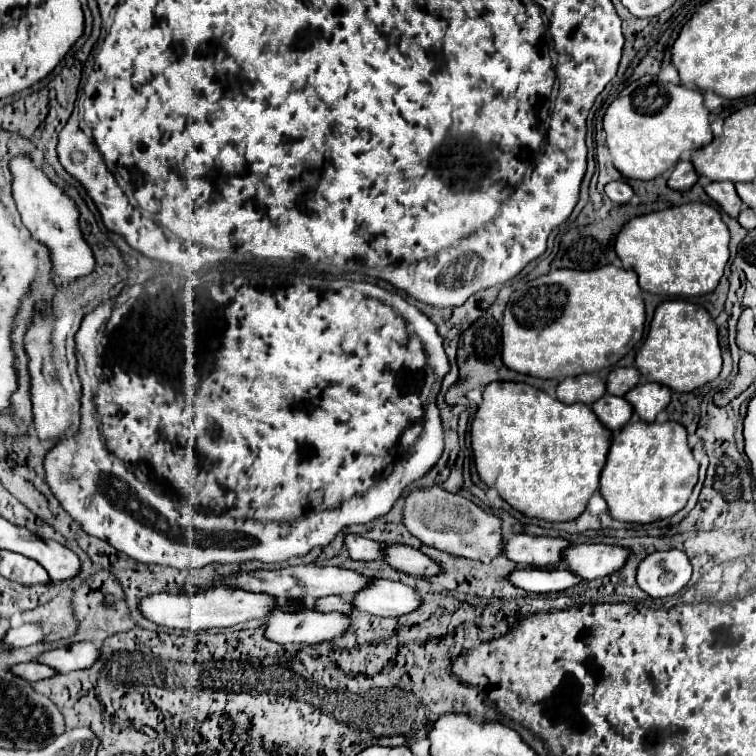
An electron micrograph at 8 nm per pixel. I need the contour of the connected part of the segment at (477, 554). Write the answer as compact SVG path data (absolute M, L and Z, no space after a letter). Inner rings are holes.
M429 487L429 489L415 489L405 499L405 511L403 511L403 523L405 527L421 539L425 545L441 549L449 555L477 559L481 563L491 563L495 557L505 555L505 539L501 535L501 519L493 513L487 513L473 501L453 495L441 487Z

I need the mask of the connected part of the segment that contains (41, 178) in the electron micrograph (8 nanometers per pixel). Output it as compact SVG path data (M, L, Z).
M19 155L11 159L11 173L15 177L13 181L13 199L17 203L17 209L23 217L23 225L31 231L31 237L43 243L51 253L53 263L53 283L57 287L65 287L73 283L75 279L81 279L89 275L95 267L93 253L89 245L85 243L81 231L79 231L79 211L75 203L63 195L63 191L53 185L47 175L31 163L27 155Z

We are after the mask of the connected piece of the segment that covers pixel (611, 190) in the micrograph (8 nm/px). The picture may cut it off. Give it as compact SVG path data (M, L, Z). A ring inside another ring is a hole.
M611 181L611 183L607 183L607 185L605 185L605 193L607 193L607 197L609 197L613 203L617 203L617 205L629 203L631 197L635 195L633 189L631 189L631 185L625 183L625 181Z

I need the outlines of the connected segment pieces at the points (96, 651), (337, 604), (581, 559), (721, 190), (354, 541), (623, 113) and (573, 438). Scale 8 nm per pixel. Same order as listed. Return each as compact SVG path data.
M83 641L83 643L73 643L67 649L55 649L43 653L43 663L57 669L59 673L69 673L93 667L95 661L99 661L99 657L101 657L101 647Z
M331 595L331 597L321 597L315 601L315 611L323 611L323 613L341 613L351 617L355 611L355 605L351 603L351 599L343 599L341 595Z
M587 543L587 545L571 545L567 551L569 569L583 579L597 579L617 573L625 567L631 557L631 549L619 545L603 545L603 543Z
M723 181L723 183L709 183L705 187L705 193L729 215L729 217L737 217L743 203L735 191L735 185L731 181Z
M347 535L345 545L349 549L351 559L357 559L357 561L377 561L385 557L385 547L379 541L371 541L357 535Z
M645 75L633 83L629 83L619 97L607 107L603 117L603 129L607 133L607 145L613 159L615 169L625 179L655 179L669 169L673 169L685 151L697 151L713 141L713 131L709 127L709 111L703 103L703 93L695 89L687 89L685 85L663 83L653 75Z
M489 383L471 425L471 447L479 477L495 487L513 509L545 521L573 521L585 511L589 497L599 487L599 473L611 447L611 431L599 423L585 403L565 405L525 383Z

